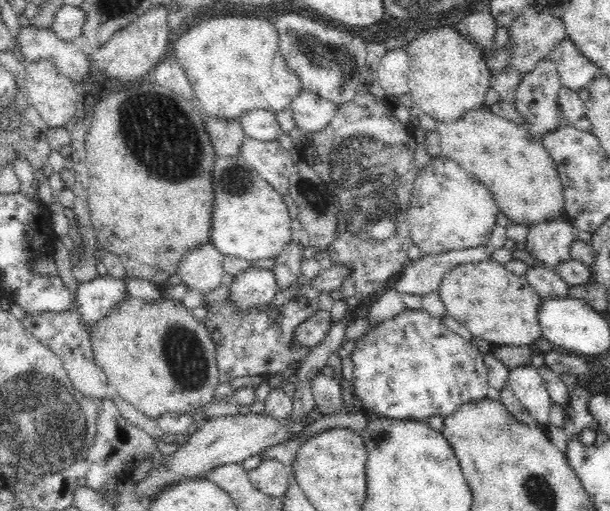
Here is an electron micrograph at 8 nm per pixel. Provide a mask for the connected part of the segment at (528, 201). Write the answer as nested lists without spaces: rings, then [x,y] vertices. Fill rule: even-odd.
[[[481,106],[463,114],[452,122],[437,122],[436,132],[440,137],[442,156],[453,160],[467,173],[473,174],[479,182],[491,190],[495,203],[499,206],[509,222],[529,227],[544,222],[564,213],[563,184],[556,170],[553,158],[545,150],[542,141],[535,138],[524,128],[513,121],[493,113],[489,106]]]

